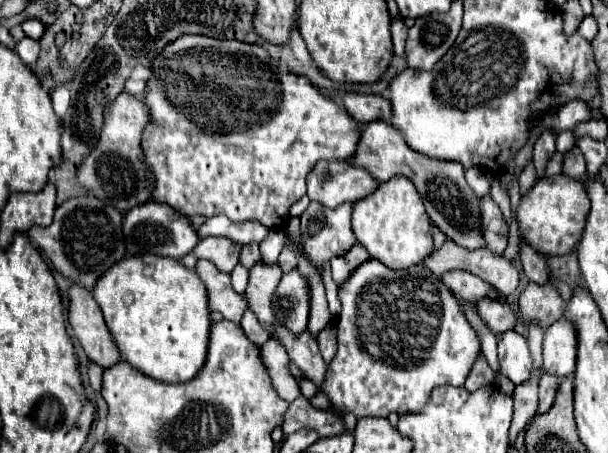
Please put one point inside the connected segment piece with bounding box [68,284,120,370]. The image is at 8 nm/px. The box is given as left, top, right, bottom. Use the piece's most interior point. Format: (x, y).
(85, 316)

